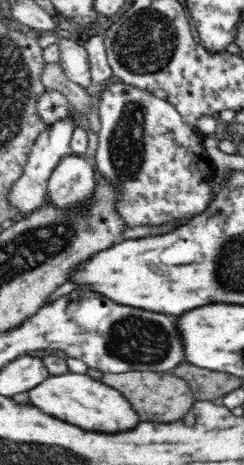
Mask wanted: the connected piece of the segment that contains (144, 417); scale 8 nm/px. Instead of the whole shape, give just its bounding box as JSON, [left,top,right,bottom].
[103,371,194,423]

